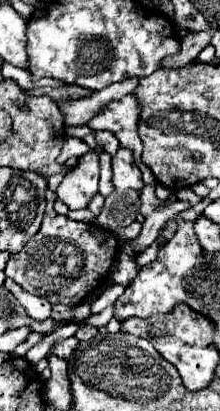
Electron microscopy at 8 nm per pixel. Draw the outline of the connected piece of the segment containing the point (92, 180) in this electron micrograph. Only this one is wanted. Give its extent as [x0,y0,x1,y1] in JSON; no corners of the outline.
[57,150,99,210]

